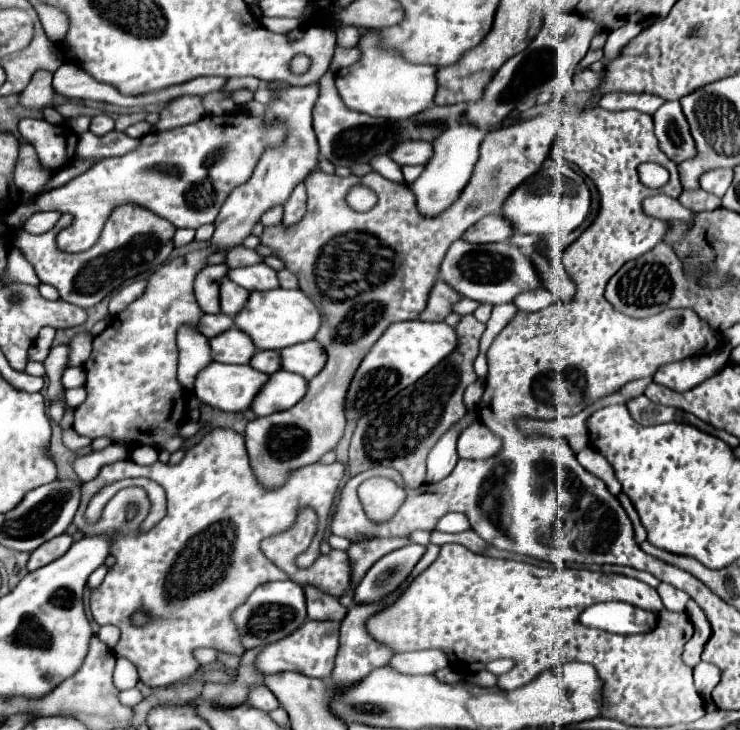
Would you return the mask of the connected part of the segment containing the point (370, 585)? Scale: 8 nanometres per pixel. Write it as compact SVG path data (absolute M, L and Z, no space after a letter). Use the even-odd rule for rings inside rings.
M410 543L378 559L356 587L354 603L368 603L368 599L382 599L392 593L408 577L424 551L426 547Z

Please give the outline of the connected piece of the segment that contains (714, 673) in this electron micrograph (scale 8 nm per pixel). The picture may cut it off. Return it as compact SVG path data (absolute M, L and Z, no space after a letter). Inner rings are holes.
M700 661L700 663L694 667L694 681L696 681L698 693L700 693L704 699L710 699L712 689L714 689L714 687L718 685L718 681L720 681L720 669L718 669L716 665L710 665L710 663Z

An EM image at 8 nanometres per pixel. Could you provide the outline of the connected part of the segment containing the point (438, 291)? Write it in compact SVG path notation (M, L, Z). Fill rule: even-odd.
M438 279L428 295L426 309L420 313L420 321L444 321L444 317L452 313L452 305L460 299L460 293L452 291L448 283Z

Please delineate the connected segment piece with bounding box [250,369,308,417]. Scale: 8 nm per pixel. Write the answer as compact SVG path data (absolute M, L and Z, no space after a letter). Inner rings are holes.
M280 369L272 375L272 383L268 383L264 391L259 391L250 408L258 417L290 409L306 395L306 389L308 381L304 377Z

